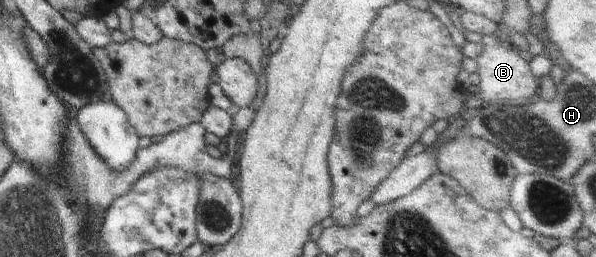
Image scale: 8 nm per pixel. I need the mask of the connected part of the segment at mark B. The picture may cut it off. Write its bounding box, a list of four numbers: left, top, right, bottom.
[475,40,540,103]

